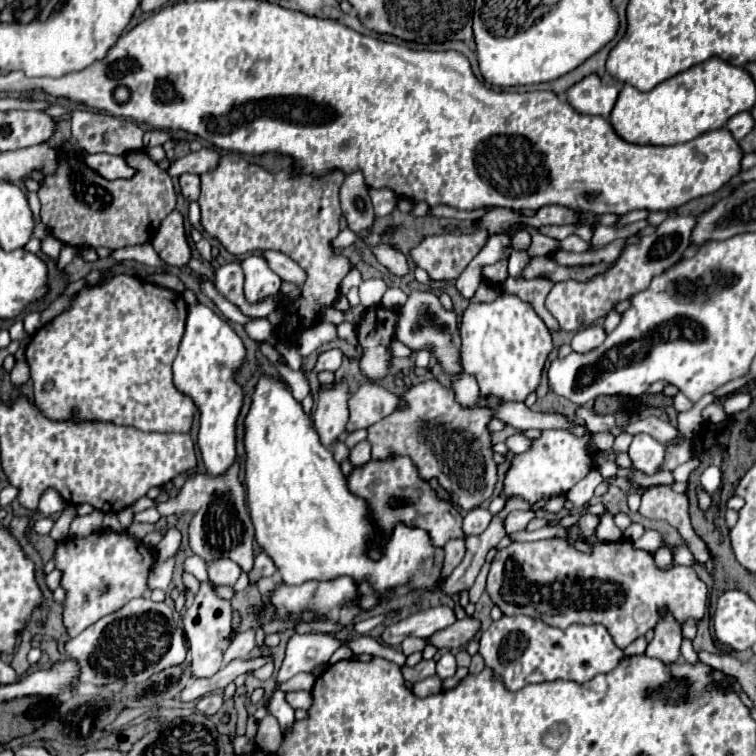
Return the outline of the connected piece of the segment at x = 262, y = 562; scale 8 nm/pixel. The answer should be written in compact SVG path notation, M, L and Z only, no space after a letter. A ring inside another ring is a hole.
M261 552L259 556L255 556L255 566L253 566L253 570L249 572L249 582L251 582L251 584L257 584L261 578L273 576L275 570L277 570L277 568L275 568L273 560L271 560L265 552Z

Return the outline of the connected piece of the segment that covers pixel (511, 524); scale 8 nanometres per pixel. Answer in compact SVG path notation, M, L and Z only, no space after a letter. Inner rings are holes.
M515 510L515 512L509 512L507 520L505 520L505 530L507 534L513 534L513 532L521 532L527 528L527 524L535 518L535 512L533 510Z

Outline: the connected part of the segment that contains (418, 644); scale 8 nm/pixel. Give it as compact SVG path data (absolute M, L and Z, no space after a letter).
M411 636L411 638L405 638L401 646L403 646L403 654L409 656L411 652L421 652L427 644L429 644L429 640L425 640L425 638L413 638Z

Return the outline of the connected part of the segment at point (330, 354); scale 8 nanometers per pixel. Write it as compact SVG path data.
M331 348L331 350L321 352L317 358L317 364L315 364L315 372L321 372L321 370L335 372L341 366L341 358L343 358L343 352L339 348Z

